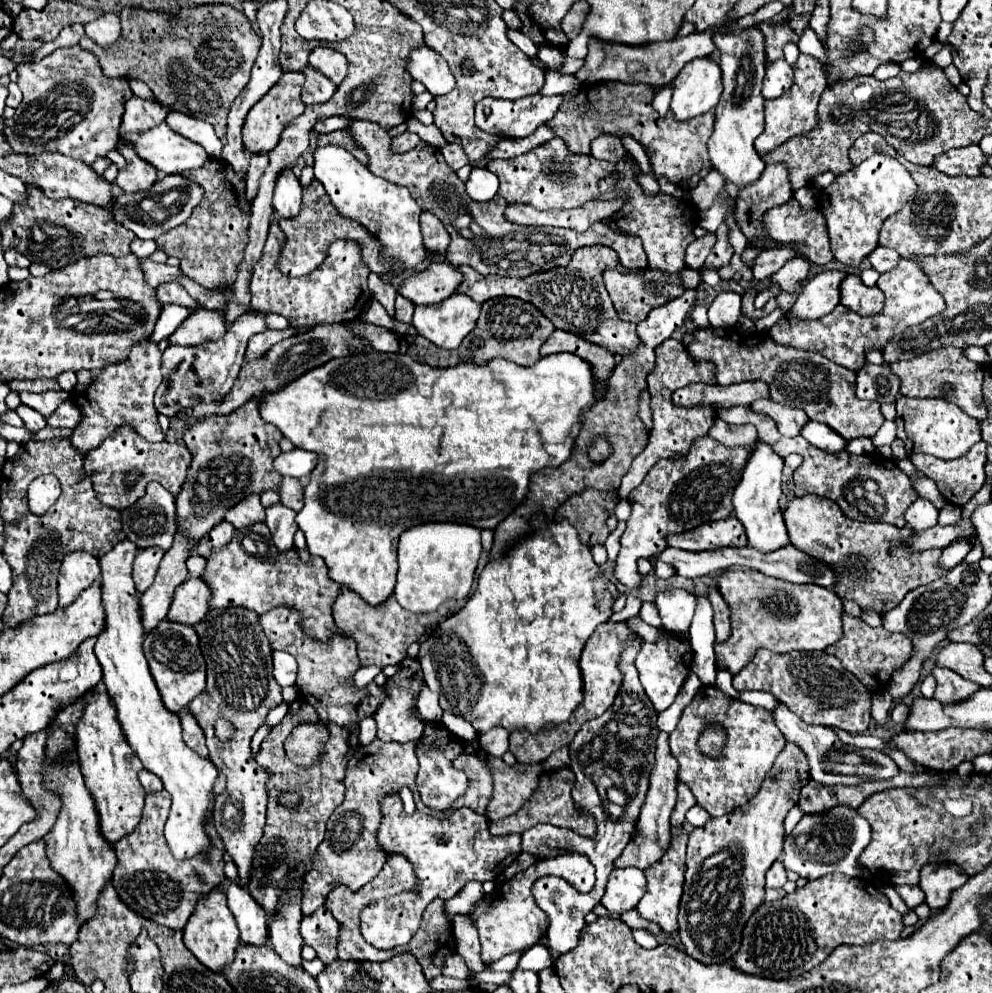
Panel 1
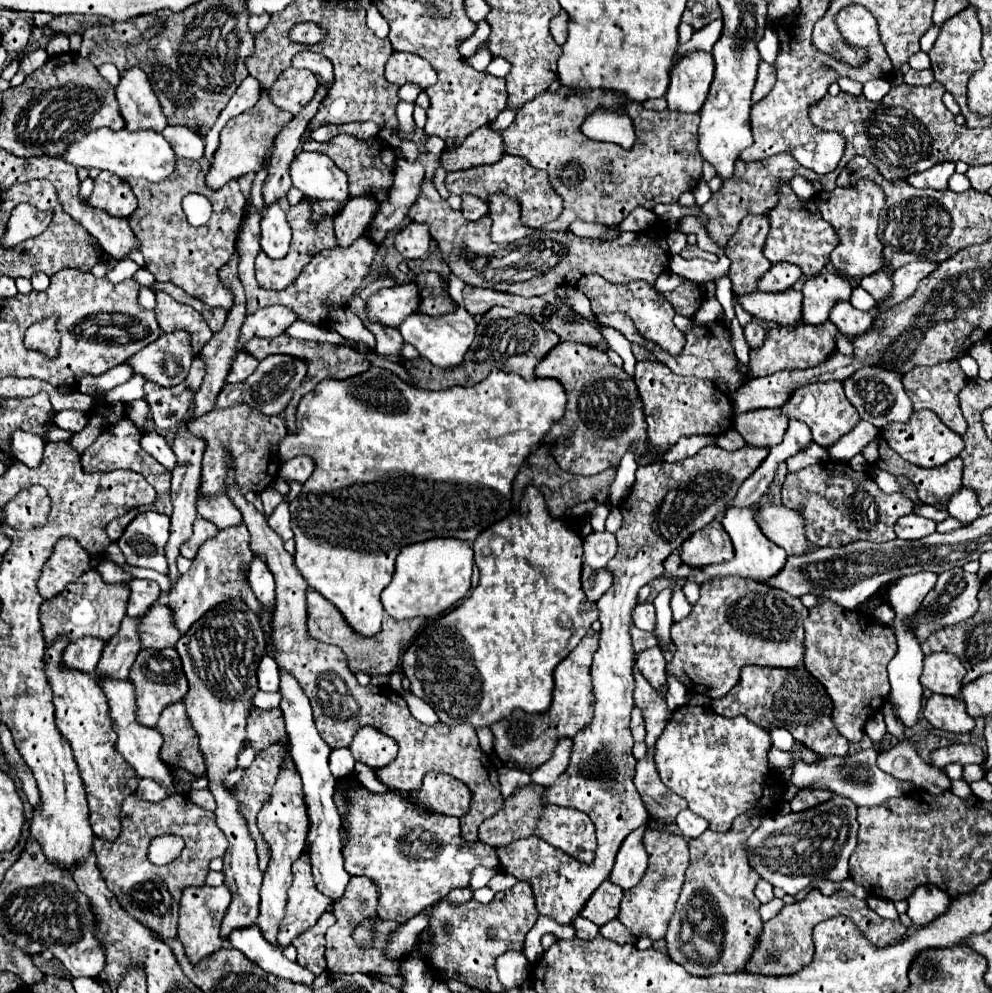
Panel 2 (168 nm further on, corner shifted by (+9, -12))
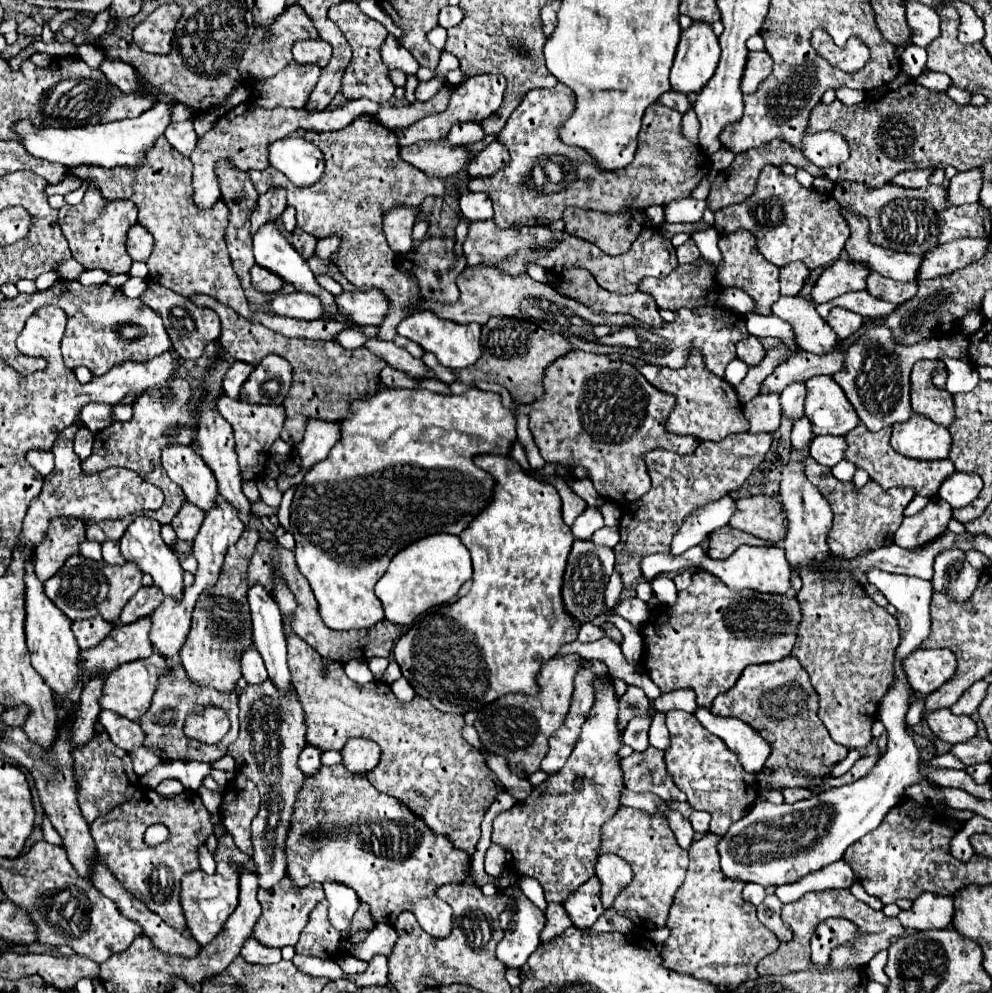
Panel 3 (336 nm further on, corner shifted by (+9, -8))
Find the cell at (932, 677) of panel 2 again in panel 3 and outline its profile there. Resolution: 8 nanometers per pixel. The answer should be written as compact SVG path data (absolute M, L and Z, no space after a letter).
M936 648L936 650L916 650L916 652L912 652L906 660L904 660L904 672L908 674L908 682L910 682L910 686L916 690L916 692L920 692L920 694L932 694L932 692L936 692L938 688L942 688L950 678L952 678L952 674L956 672L956 666L958 666L958 662L956 662L956 656L952 654L952 650L948 650L948 648Z

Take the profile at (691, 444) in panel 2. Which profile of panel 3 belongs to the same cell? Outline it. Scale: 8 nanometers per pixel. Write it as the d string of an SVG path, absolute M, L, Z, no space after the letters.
M570 350L568 354L556 358L556 362L552 362L544 372L544 396L530 404L530 432L546 462L586 468L590 480L594 482L594 488L602 498L618 504L628 504L648 492L644 454L664 448L684 456L692 454L698 446L698 440L694 436L676 436L664 430L664 420L672 406L674 398L648 384L632 364L624 360L614 362L608 356L600 354Z

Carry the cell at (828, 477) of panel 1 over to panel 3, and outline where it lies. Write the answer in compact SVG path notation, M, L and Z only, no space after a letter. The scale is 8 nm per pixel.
M812 456L804 460L804 474L832 506L834 524L828 532L828 548L832 554L852 558L852 554L860 554L860 550L872 550L876 546L888 546L894 542L892 540L894 532L904 520L904 508L914 498L914 490L908 488L884 490L874 480L868 480L862 488L854 488L852 482L838 480L828 466L818 464Z

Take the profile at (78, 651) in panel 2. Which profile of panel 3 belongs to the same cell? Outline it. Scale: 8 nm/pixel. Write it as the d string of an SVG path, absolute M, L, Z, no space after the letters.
M90 618L90 620L72 622L72 632L74 632L82 650L90 650L90 648L98 646L110 630L112 630L112 624L104 622L104 618Z

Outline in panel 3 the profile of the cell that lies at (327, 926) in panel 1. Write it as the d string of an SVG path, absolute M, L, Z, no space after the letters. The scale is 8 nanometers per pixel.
M322 900L316 906L316 910L312 910L308 926L302 930L300 940L296 944L296 952L328 960L336 954L338 940L340 940L340 932L332 928L328 920L328 902Z

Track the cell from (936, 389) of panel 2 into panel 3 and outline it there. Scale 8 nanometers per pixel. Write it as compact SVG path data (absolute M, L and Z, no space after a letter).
M920 360L912 368L912 410L928 416L936 424L950 426L956 418L954 414L954 396L932 384L932 374L942 360Z

